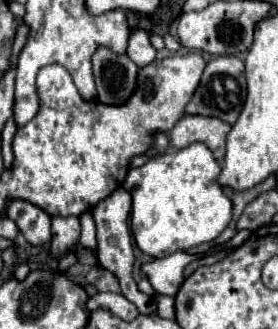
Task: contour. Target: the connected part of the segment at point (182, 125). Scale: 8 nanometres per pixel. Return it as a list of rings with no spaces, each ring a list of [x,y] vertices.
[[[185,114],[169,132],[175,148],[187,148],[193,142],[203,142],[215,156],[217,162],[225,156],[225,136],[231,126],[219,118]]]

